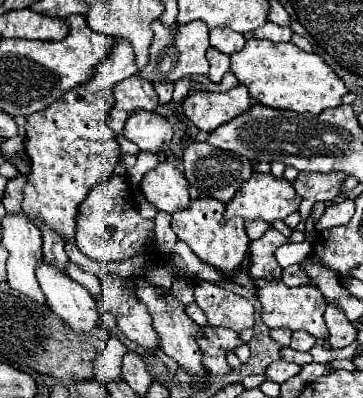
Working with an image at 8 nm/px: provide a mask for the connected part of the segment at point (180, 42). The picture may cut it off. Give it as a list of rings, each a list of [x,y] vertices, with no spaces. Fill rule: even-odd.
[[[153,22],[153,44],[149,48],[149,64],[145,66],[145,70],[139,72],[139,76],[151,84],[157,82],[177,82],[183,76],[207,76],[209,72],[209,64],[205,58],[205,52],[209,48],[209,28],[207,24],[201,22],[191,22],[181,26],[179,30],[169,30],[167,26],[163,26],[161,22]],[[193,56],[193,58],[191,58]]]

